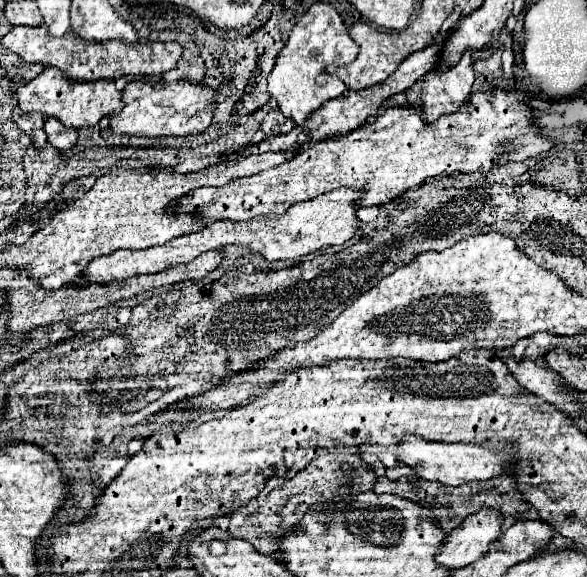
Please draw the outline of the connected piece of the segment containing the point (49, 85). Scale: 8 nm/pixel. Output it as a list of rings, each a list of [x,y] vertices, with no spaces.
[[[45,67],[45,71],[41,75],[37,75],[35,79],[31,79],[27,85],[17,89],[17,101],[21,111],[29,113],[29,111],[37,111],[49,117],[55,117],[59,121],[63,121],[67,127],[73,129],[81,129],[81,127],[93,127],[97,125],[105,115],[109,113],[117,113],[123,109],[123,99],[121,99],[121,91],[117,91],[115,81],[109,79],[99,79],[99,81],[87,81],[87,83],[79,83],[79,81],[71,81],[67,79],[61,69],[57,67]]]

